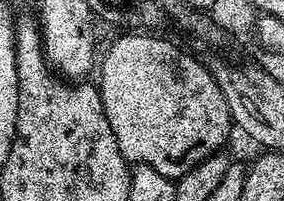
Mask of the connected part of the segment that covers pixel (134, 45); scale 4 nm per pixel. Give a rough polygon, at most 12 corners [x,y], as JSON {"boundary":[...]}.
{"boundary":[[120,35],[96,85],[127,163],[180,179],[232,131],[213,73]]}

